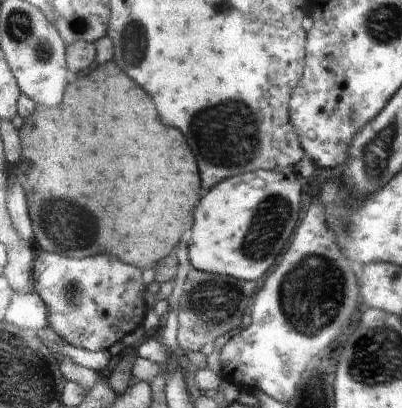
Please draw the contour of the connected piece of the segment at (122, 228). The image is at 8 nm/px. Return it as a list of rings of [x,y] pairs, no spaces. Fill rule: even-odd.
[[[115,61],[97,65],[93,70],[93,74],[69,84],[63,106],[39,106],[37,114],[27,118],[25,126],[20,128],[24,152],[21,152],[20,171],[16,178],[29,194],[30,214],[40,250],[81,260],[109,252],[117,254],[129,264],[137,264],[142,270],[155,269],[165,254],[173,254],[185,232],[194,230],[195,208],[205,196],[201,190],[201,172],[185,134],[161,122],[161,114],[149,92],[145,92],[131,76],[127,76]],[[173,174],[177,178],[167,180]]]

